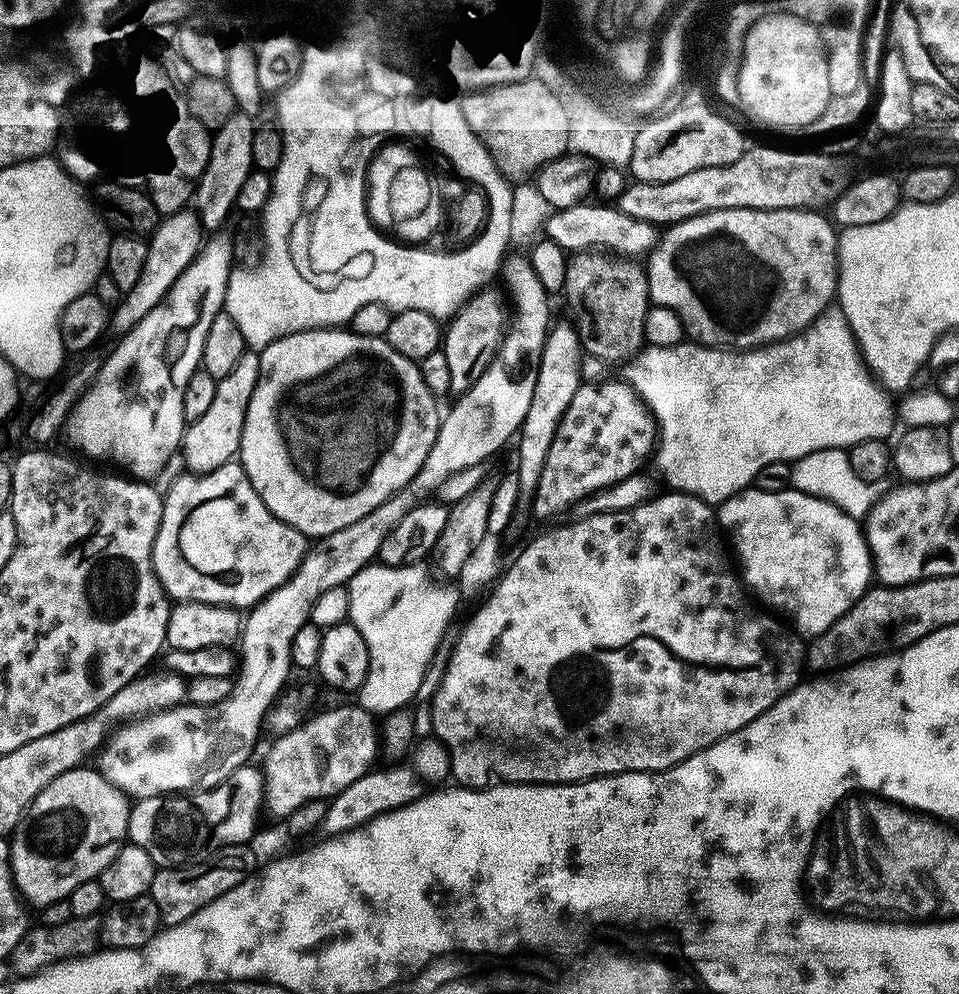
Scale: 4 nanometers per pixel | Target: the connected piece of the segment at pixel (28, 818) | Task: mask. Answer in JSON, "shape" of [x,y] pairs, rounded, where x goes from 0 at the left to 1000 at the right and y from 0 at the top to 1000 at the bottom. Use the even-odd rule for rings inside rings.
{"shape":[[[84,771],[56,783],[56,787],[52,787],[52,791],[48,791],[48,795],[35,803],[21,832],[11,842],[13,884],[30,910],[45,911],[69,905],[77,891],[101,884],[135,844],[133,824],[138,817],[135,802],[123,790],[117,789],[107,777],[92,772]]]}

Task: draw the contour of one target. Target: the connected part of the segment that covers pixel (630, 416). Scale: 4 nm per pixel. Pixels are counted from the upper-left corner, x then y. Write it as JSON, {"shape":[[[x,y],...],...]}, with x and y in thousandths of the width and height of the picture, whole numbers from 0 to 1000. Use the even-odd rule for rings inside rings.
{"shape":[[[606,385],[590,416],[585,421],[569,469],[561,481],[559,496],[553,504],[561,522],[591,516],[605,503],[619,498],[663,477],[667,465],[681,456],[686,443],[684,424],[675,407],[655,389],[648,386]]]}

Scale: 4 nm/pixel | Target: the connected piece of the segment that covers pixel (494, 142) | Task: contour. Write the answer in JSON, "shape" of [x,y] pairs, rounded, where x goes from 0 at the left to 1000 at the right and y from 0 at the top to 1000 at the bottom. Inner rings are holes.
{"shape":[[[552,78],[517,89],[488,91],[479,98],[482,119],[513,156],[517,170],[531,182],[563,172],[566,165],[583,161],[593,152],[589,112],[575,89]]]}

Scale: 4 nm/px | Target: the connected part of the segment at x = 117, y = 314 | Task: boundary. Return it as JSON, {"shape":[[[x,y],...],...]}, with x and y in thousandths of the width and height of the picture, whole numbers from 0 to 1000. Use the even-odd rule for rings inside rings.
{"shape":[[[193,211],[180,217],[170,218],[154,243],[154,260],[144,287],[128,299],[115,318],[116,329],[131,336],[150,322],[152,316],[170,305],[175,293],[186,280],[199,268],[211,248],[211,226],[205,214]]]}

